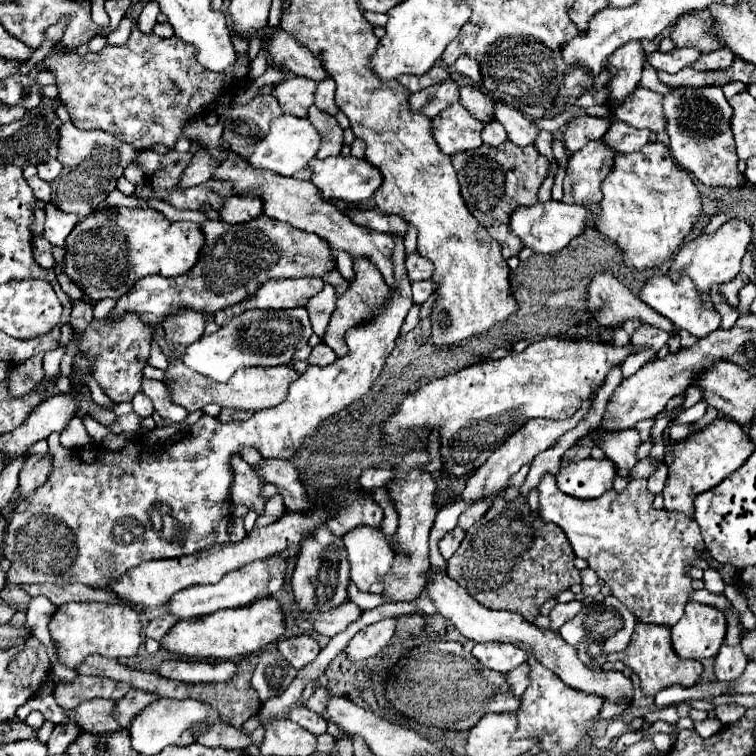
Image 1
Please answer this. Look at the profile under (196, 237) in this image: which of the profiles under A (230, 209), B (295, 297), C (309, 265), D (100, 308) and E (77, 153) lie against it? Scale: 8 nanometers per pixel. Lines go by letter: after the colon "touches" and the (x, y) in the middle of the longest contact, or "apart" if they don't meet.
A: apart
B: apart
C: touches (170, 276)
D: touches (104, 298)
E: touches (90, 213)

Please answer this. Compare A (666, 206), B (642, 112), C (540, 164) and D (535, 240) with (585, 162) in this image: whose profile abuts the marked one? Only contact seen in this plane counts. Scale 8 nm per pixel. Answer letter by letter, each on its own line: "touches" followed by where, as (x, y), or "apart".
A: touches (611, 164)
B: apart
C: apart
D: touches (578, 205)

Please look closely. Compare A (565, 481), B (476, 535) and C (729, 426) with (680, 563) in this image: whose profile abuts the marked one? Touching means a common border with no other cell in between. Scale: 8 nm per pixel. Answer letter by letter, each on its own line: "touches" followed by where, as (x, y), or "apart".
A: touches (578, 497)
B: touches (562, 531)
C: touches (679, 511)

